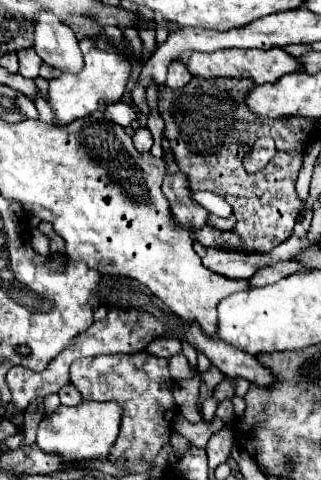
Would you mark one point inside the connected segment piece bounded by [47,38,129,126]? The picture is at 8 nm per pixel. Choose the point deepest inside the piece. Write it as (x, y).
(101, 82)

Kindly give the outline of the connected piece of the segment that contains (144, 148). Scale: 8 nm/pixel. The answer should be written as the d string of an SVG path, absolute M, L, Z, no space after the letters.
M139 128L133 136L133 142L135 142L135 148L139 152L149 152L151 146L153 146L153 138L151 138L151 132L147 128Z

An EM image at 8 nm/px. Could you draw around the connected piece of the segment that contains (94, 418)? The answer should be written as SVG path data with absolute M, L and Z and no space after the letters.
M85 402L81 406L59 406L51 416L43 418L37 430L37 446L43 452L57 452L69 462L105 458L117 440L121 424L121 408L115 402Z

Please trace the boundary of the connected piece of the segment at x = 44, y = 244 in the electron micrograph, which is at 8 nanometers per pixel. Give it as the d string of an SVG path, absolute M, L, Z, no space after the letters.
M37 229L32 233L31 246L38 254L47 258L50 256L49 238Z

